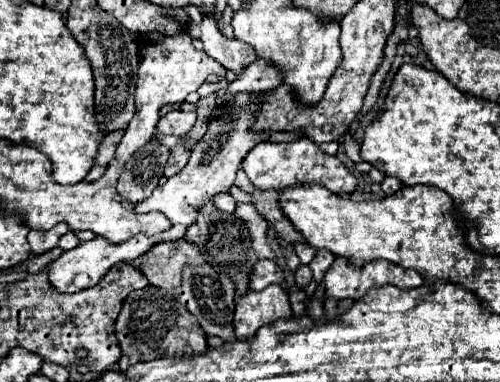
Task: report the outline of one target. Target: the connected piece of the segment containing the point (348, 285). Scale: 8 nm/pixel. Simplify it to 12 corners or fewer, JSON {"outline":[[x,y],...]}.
{"outline":[[337,257],[329,297],[357,301],[375,285],[413,289],[423,277],[385,259],[361,267]]}

